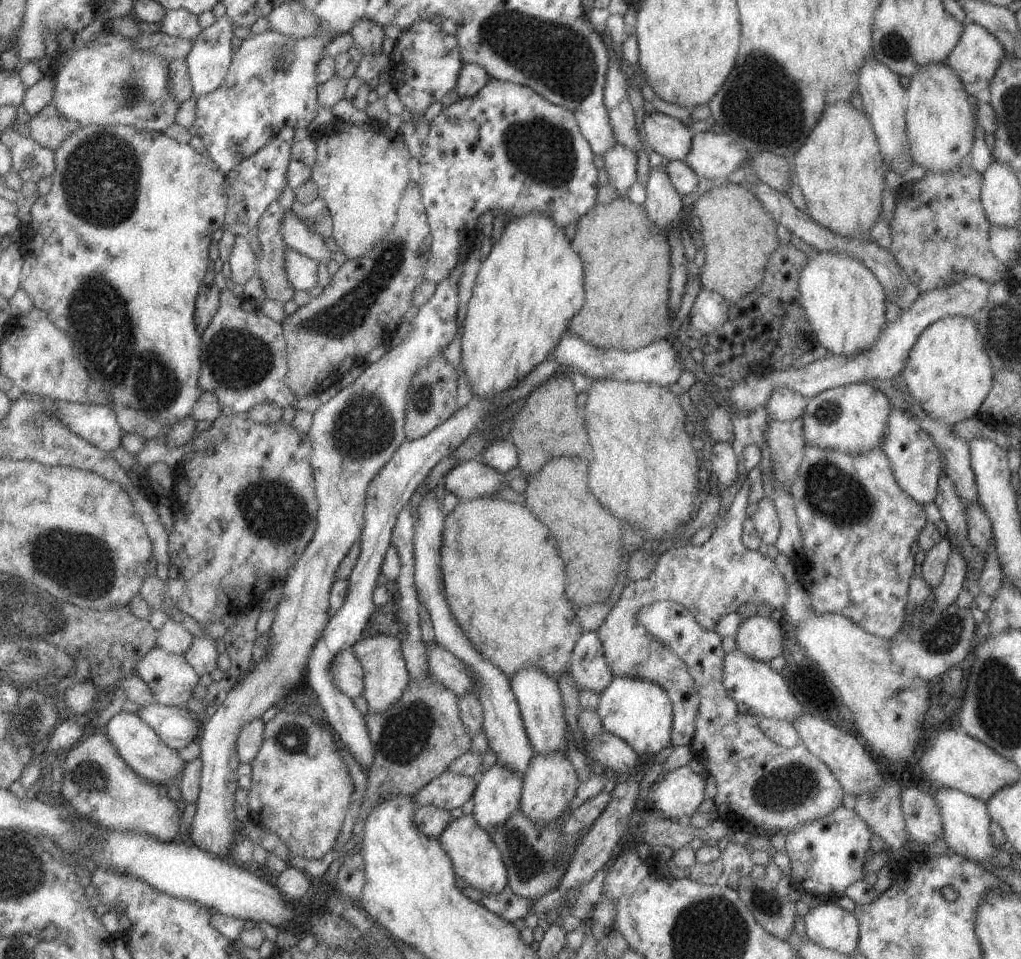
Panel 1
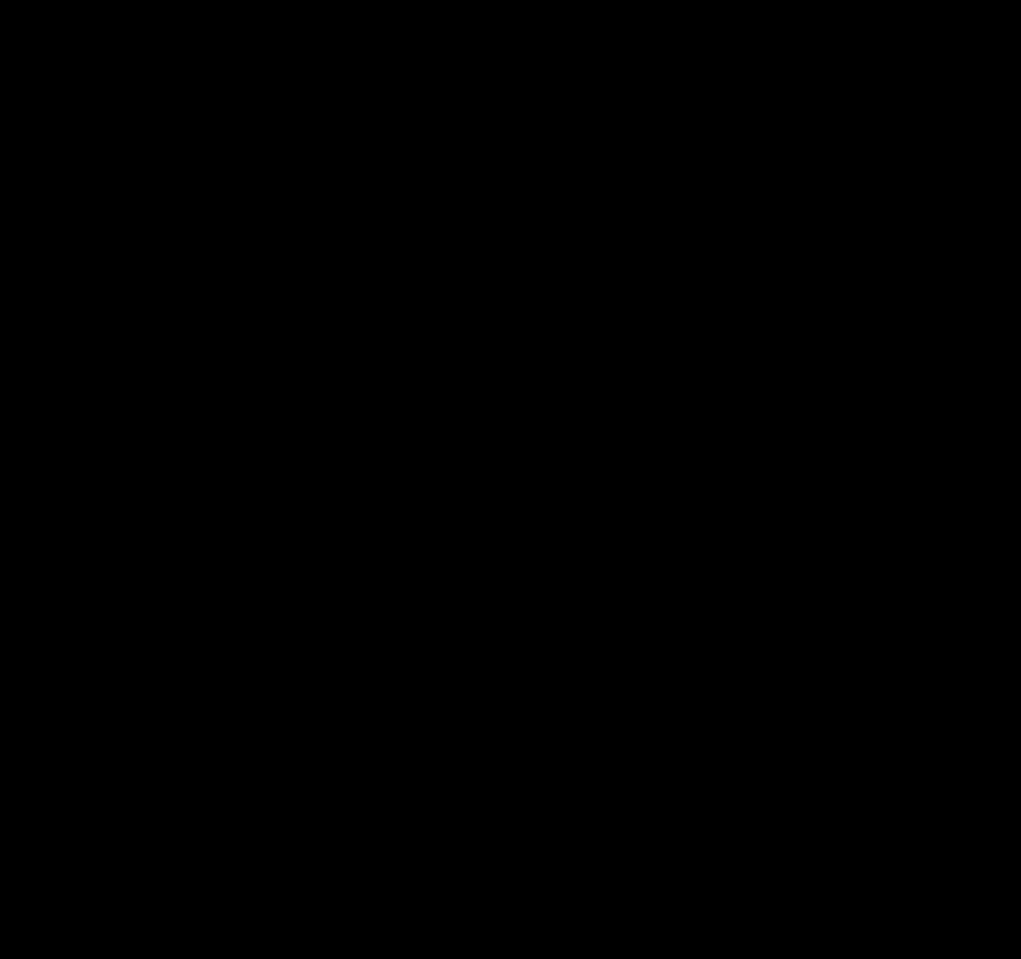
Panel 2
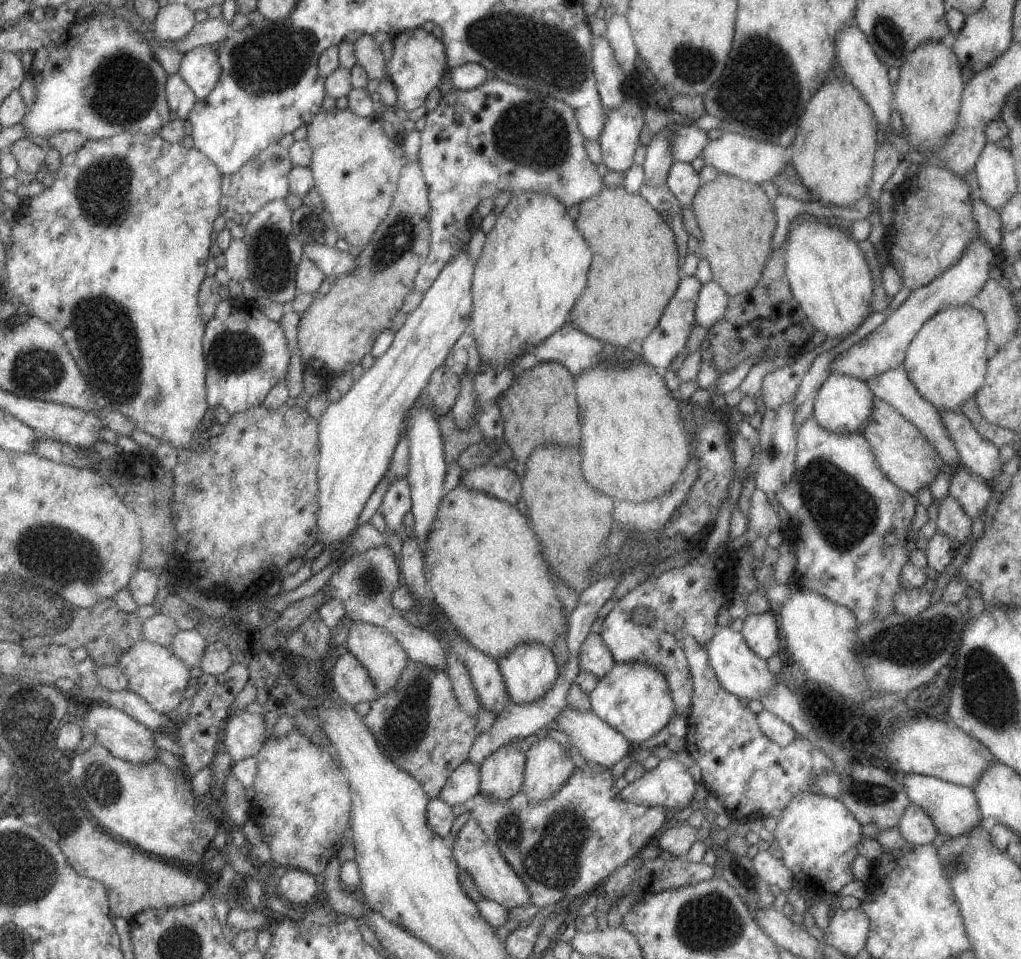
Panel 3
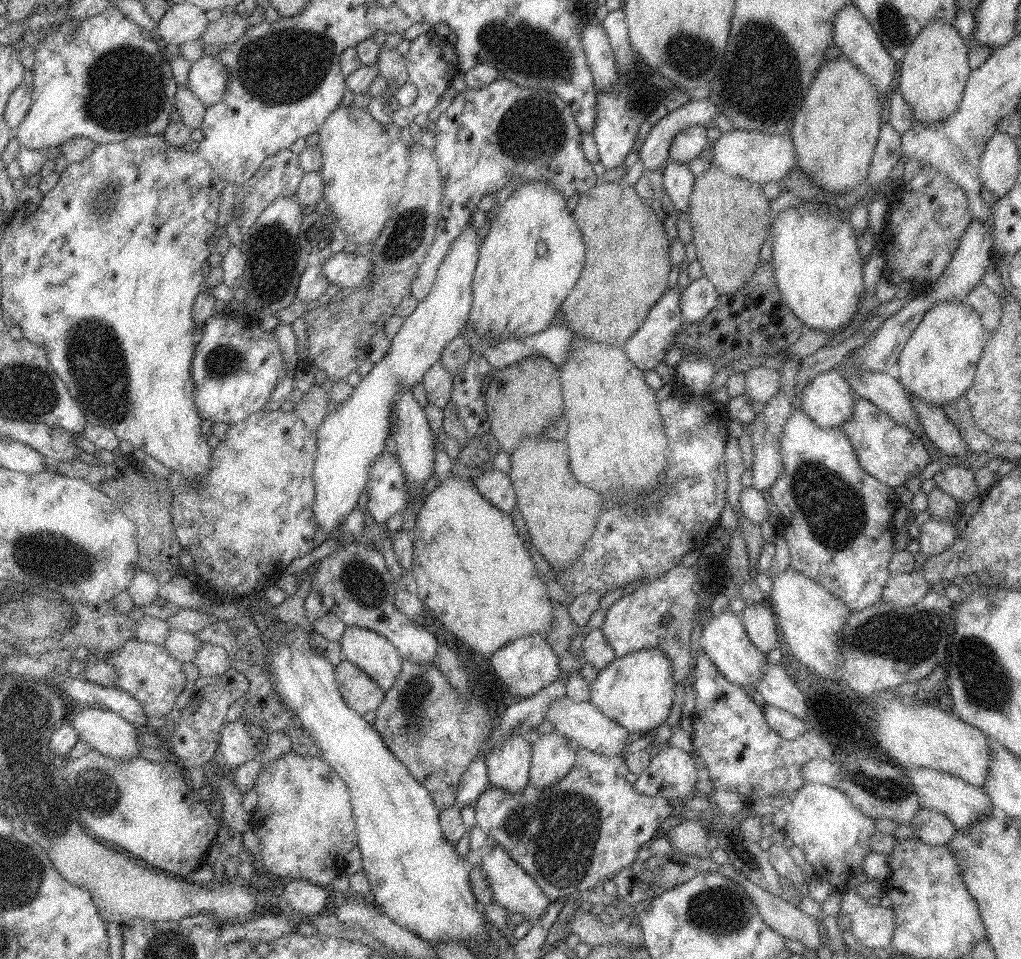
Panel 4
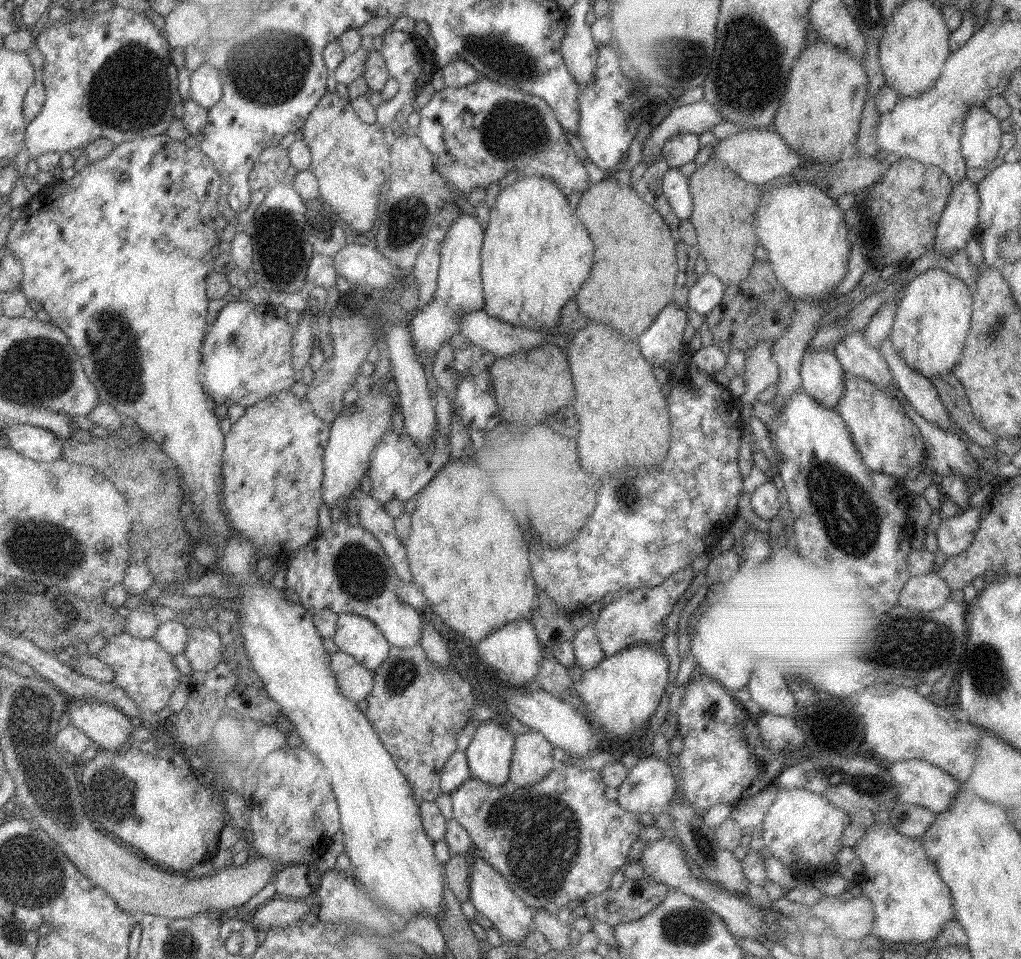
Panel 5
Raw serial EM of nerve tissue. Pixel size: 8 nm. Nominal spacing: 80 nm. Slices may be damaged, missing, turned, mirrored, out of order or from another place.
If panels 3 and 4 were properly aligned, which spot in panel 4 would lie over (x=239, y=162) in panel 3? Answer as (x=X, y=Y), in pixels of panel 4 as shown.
(x=249, y=167)

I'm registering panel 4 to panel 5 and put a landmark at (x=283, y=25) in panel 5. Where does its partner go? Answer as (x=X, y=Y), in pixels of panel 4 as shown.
(x=293, y=27)

